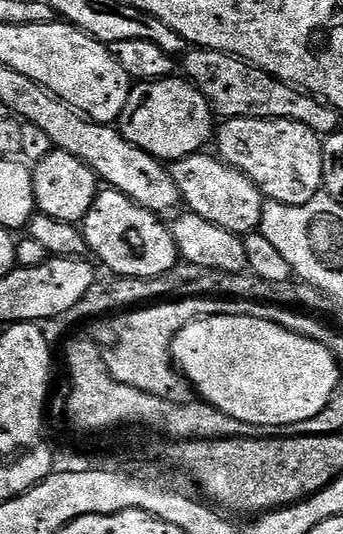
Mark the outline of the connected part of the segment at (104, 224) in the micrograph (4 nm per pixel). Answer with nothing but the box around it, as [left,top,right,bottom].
[83,188,179,277]

